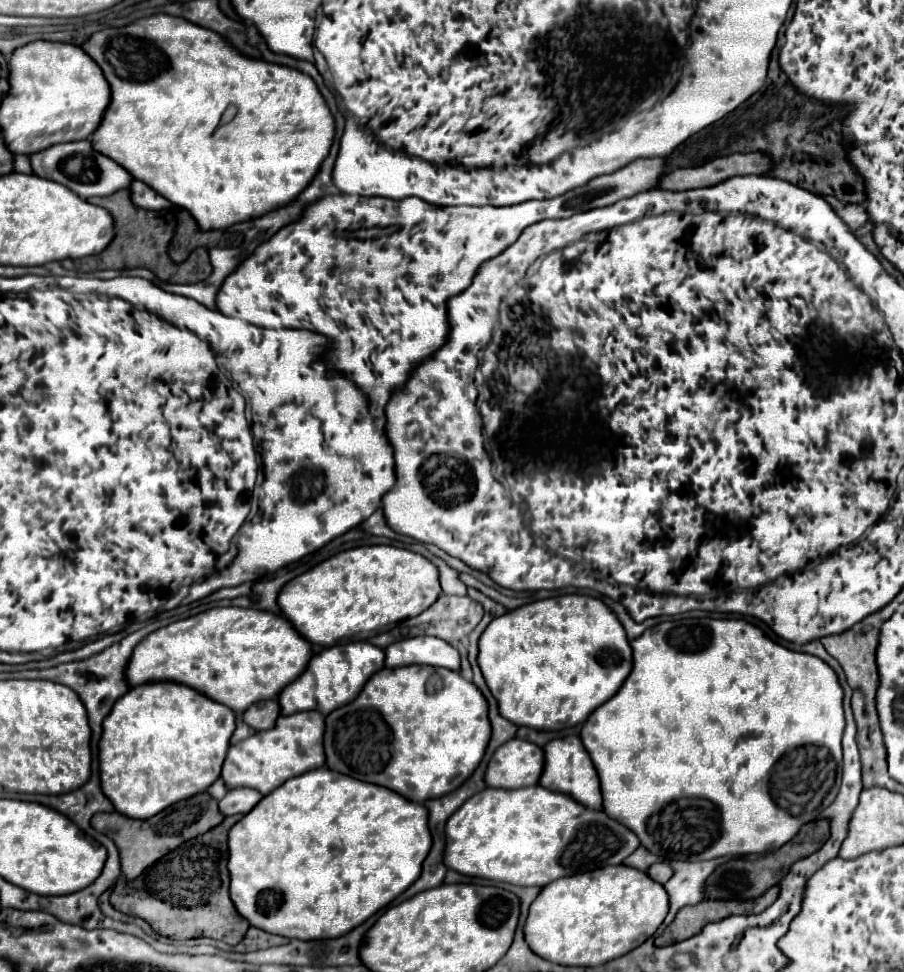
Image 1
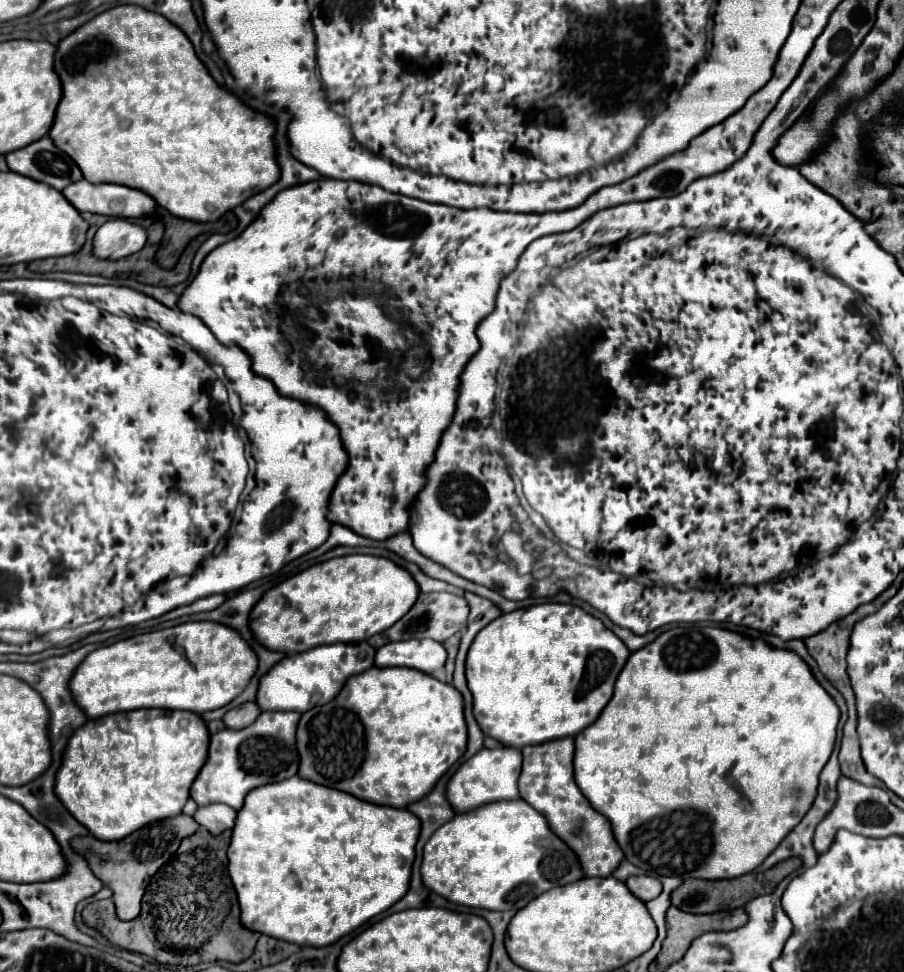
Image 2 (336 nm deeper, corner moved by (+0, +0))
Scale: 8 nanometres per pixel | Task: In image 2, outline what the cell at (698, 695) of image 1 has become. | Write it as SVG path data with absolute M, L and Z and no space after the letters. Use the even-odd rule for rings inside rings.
M702 623L680 625L664 631L656 641L634 651L628 657L616 681L614 697L610 699L610 703L604 707L596 723L592 723L588 729L584 729L574 737L576 741L574 781L582 791L582 795L590 801L592 809L602 813L610 821L614 837L632 865L644 871L654 871L658 875L668 875L668 877L676 875L682 879L690 879L690 877L706 879L706 881L734 879L752 873L778 847L778 843L802 821L804 813L812 807L818 789L818 775L828 763L828 757L834 749L838 719L840 719L838 705L820 687L820 683L810 673L808 665L796 653L786 649L774 649L760 639L748 639L728 629L718 629ZM674 811L694 811L706 817L688 819L692 825L698 823L698 833L694 833L696 827L692 827L692 833L682 833L682 831L674 833L674 829L682 825L682 817L664 817L664 815L672 815Z

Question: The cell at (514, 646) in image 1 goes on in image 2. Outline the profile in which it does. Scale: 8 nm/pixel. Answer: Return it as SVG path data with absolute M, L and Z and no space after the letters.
M542 603L500 615L488 629L482 629L476 635L476 641L472 641L468 649L466 677L474 697L472 713L482 733L506 747L522 749L524 745L574 737L592 725L612 699L616 677L628 655L628 647L606 629L602 621L574 605Z

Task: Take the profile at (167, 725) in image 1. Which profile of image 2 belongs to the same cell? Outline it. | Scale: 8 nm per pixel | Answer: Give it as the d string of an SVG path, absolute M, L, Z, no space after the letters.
M136 709L88 719L76 729L64 749L64 761L60 773L56 773L56 795L64 801L64 807L72 817L90 829L96 839L124 839L152 821L162 821L164 817L176 817L182 813L182 807L190 797L190 785L208 757L208 743L210 735L206 723L200 715L190 711Z

